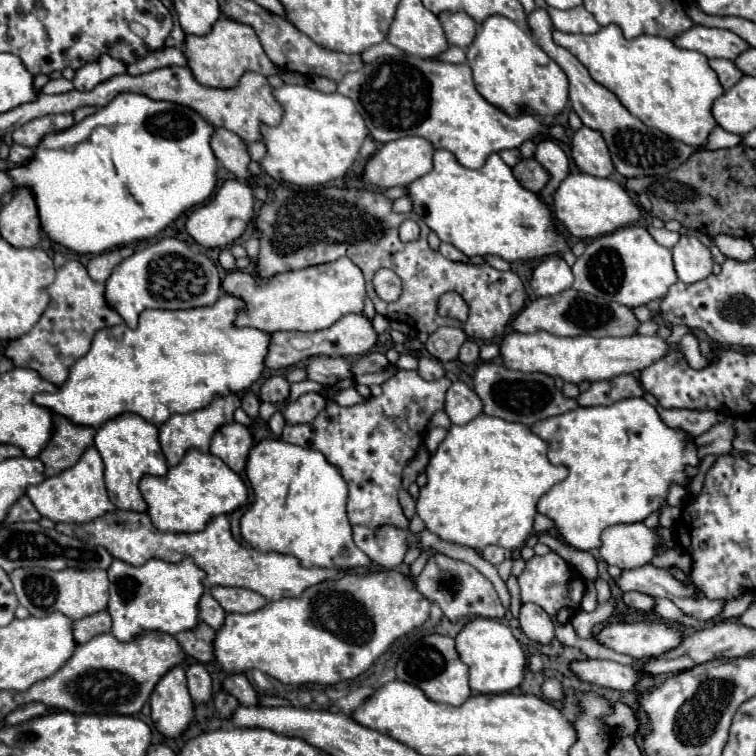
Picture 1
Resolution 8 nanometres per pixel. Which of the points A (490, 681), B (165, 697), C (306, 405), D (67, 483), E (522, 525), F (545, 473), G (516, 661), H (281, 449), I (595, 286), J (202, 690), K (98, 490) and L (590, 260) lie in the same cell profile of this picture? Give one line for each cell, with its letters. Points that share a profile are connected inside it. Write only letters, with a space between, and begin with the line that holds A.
A G
B
C
D K
E F
H
I L
J

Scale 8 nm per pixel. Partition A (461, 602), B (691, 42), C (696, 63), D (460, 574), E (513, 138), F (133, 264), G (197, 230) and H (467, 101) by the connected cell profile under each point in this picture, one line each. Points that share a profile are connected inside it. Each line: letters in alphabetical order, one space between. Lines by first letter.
A D
B
C
E H
F
G

